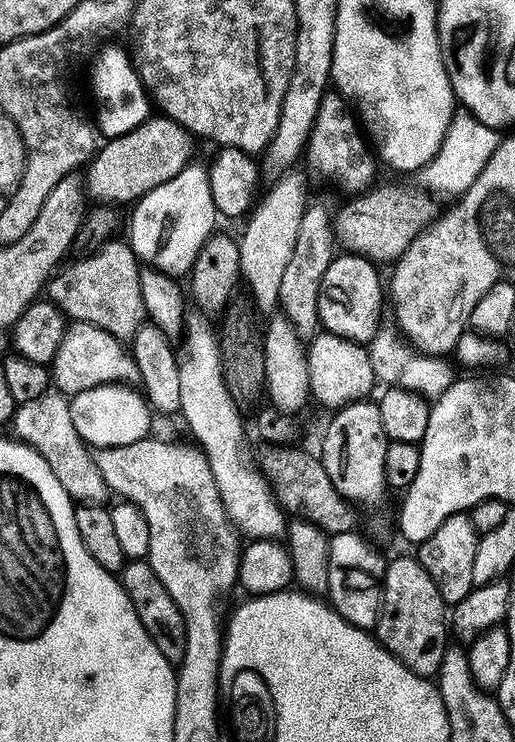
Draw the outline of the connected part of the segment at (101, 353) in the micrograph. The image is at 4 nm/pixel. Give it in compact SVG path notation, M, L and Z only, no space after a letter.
M69 323L50 365L50 380L55 391L71 398L82 390L103 384L135 385L139 381L138 366L131 351L121 341L96 325Z

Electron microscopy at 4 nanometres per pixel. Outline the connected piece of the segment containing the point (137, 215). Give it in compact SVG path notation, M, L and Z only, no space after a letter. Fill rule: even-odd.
M188 163L170 182L162 182L162 186L147 192L131 209L132 225L126 240L133 254L140 262L173 278L179 277L179 272L192 271L200 248L217 227L218 213L210 194L208 168L196 163Z

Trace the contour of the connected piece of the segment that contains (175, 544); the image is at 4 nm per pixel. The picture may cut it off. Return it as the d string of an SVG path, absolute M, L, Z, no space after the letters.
M145 438L130 442L126 446L97 448L92 458L102 478L106 478L109 493L116 492L121 501L133 504L146 518L150 526L150 550L146 557L154 574L166 586L166 594L174 596L208 596L208 584L204 584L204 556L216 556L220 544L242 544L237 529L228 518L228 512L222 504L222 498L216 485L216 475L210 470L208 457L195 443L175 444L172 440L152 440Z

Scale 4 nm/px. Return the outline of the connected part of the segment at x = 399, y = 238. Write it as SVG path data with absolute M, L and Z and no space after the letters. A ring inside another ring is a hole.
M396 184L375 188L353 195L349 204L335 209L332 234L335 243L339 247L341 244L345 253L365 256L373 262L395 262L407 250L412 239L436 219L438 209L432 201L435 199L423 191L411 192L410 189L399 188Z

